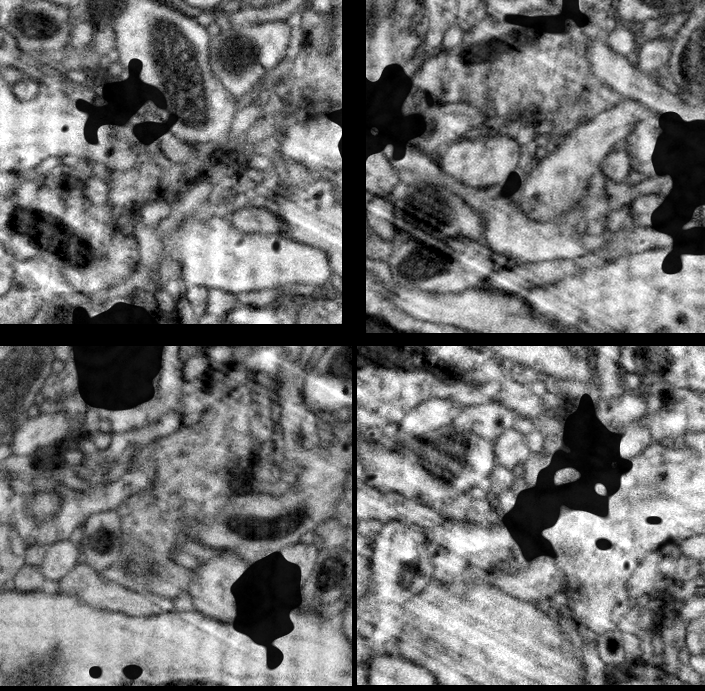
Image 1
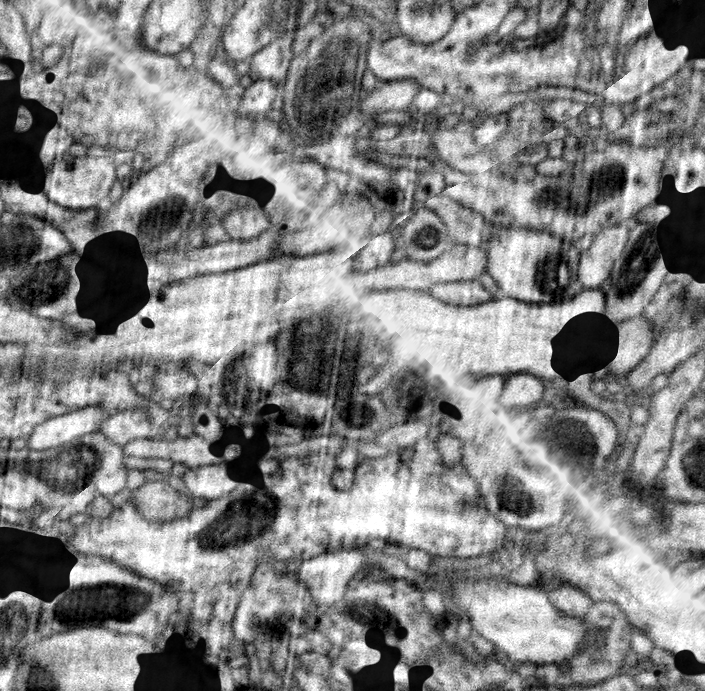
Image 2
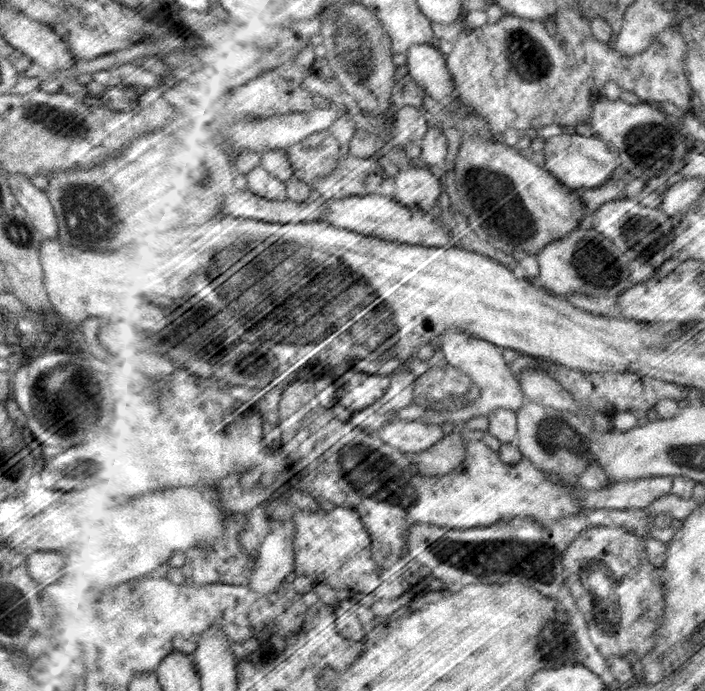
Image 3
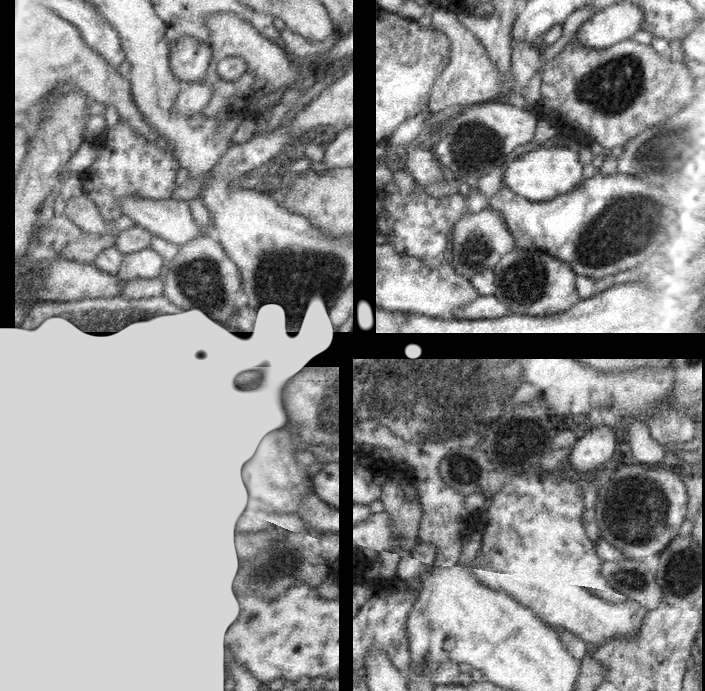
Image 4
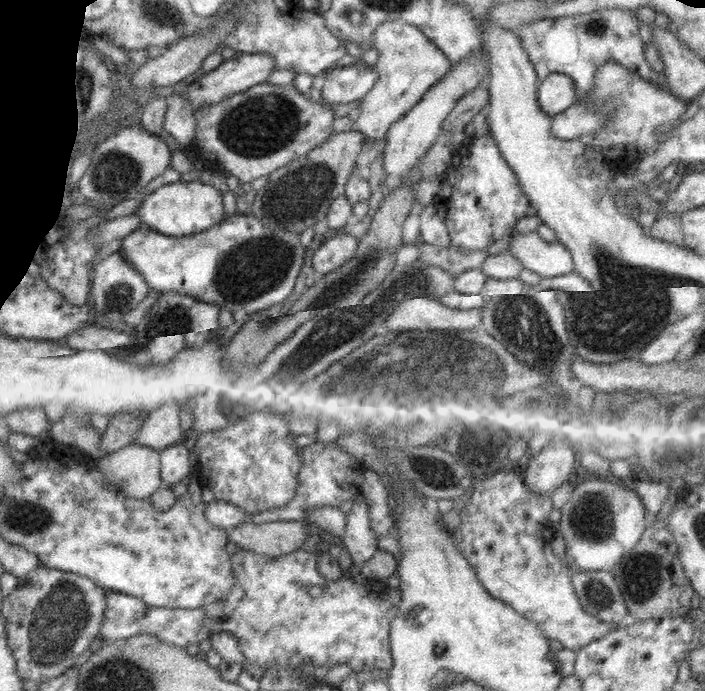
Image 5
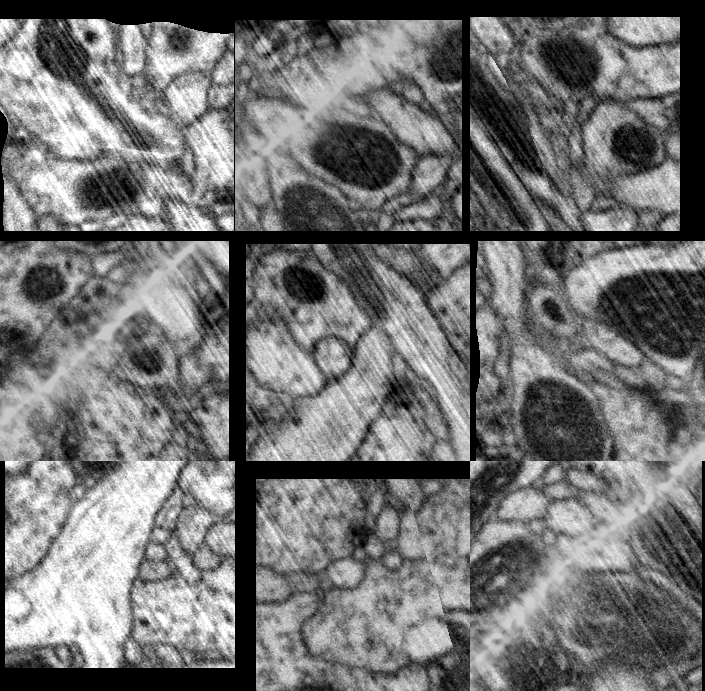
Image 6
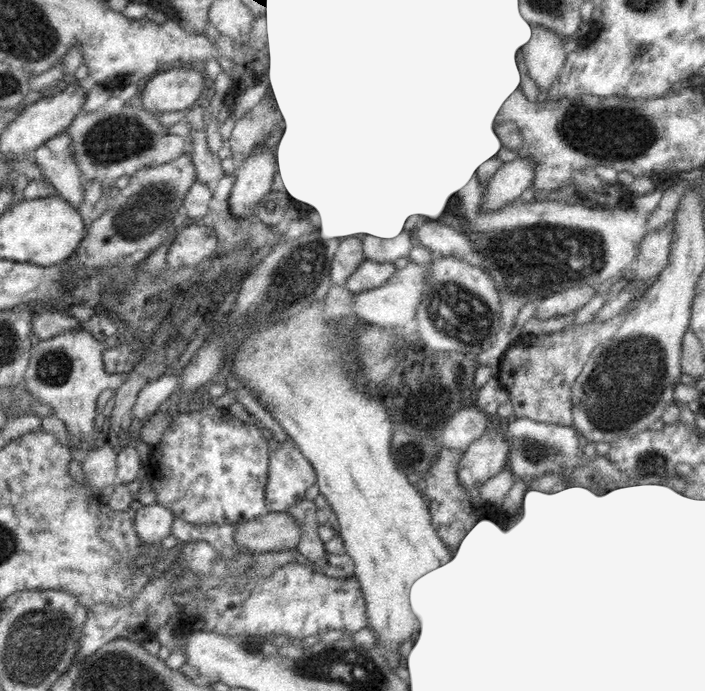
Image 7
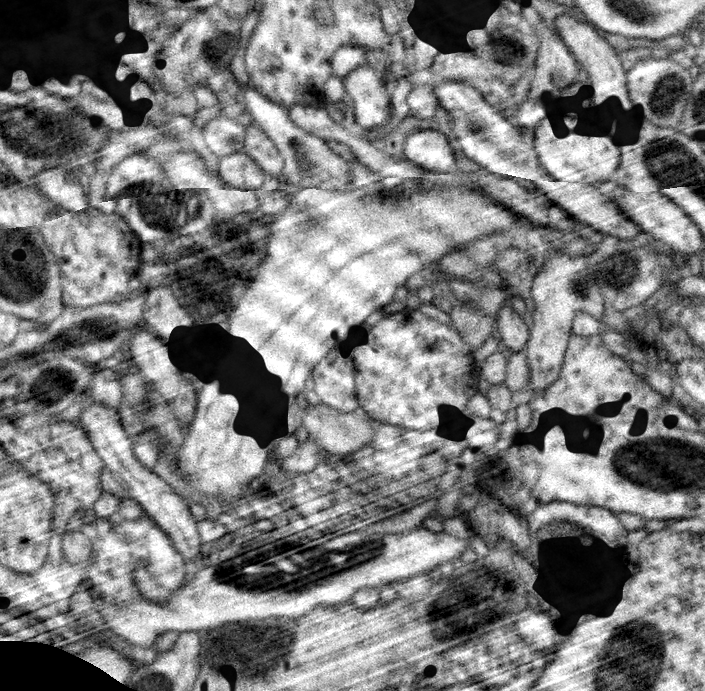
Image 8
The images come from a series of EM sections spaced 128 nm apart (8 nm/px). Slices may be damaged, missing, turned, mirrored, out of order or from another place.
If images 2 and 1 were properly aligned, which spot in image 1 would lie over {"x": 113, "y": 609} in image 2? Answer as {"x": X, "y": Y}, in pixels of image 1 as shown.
{"x": 510, "y": 573}

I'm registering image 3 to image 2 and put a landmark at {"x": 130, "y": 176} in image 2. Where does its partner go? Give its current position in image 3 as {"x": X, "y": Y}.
{"x": 521, "y": 152}

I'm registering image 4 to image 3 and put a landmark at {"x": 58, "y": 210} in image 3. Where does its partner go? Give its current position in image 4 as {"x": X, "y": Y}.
{"x": 337, "y": 292}

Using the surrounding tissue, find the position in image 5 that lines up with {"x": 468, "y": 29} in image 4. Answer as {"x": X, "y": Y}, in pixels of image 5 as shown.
{"x": 118, "y": 61}

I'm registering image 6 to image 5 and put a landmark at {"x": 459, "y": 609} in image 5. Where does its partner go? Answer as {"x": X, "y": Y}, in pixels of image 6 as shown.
{"x": 66, "y": 585}

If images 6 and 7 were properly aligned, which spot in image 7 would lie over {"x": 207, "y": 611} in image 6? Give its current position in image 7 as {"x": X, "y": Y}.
{"x": 284, "y": 603}

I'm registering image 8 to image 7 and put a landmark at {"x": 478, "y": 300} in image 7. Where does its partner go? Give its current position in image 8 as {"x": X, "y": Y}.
{"x": 131, "y": 186}

